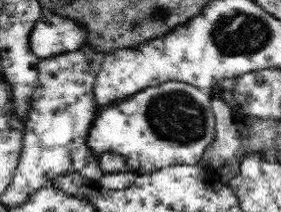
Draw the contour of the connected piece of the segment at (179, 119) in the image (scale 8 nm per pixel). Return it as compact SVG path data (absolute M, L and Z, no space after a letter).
M174 81L148 87L112 108L98 108L90 127L90 150L94 151L94 159L104 152L122 155L137 176L171 166L199 166L216 135L213 101L208 90L188 83Z

